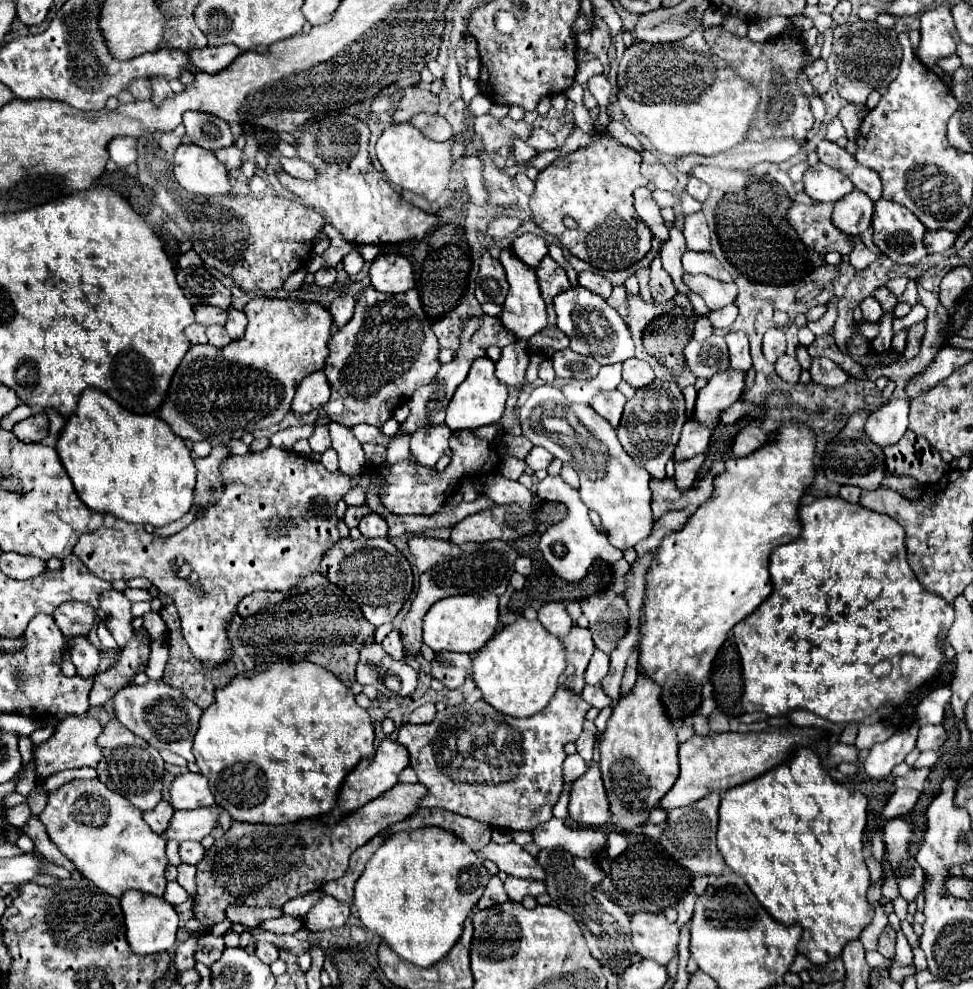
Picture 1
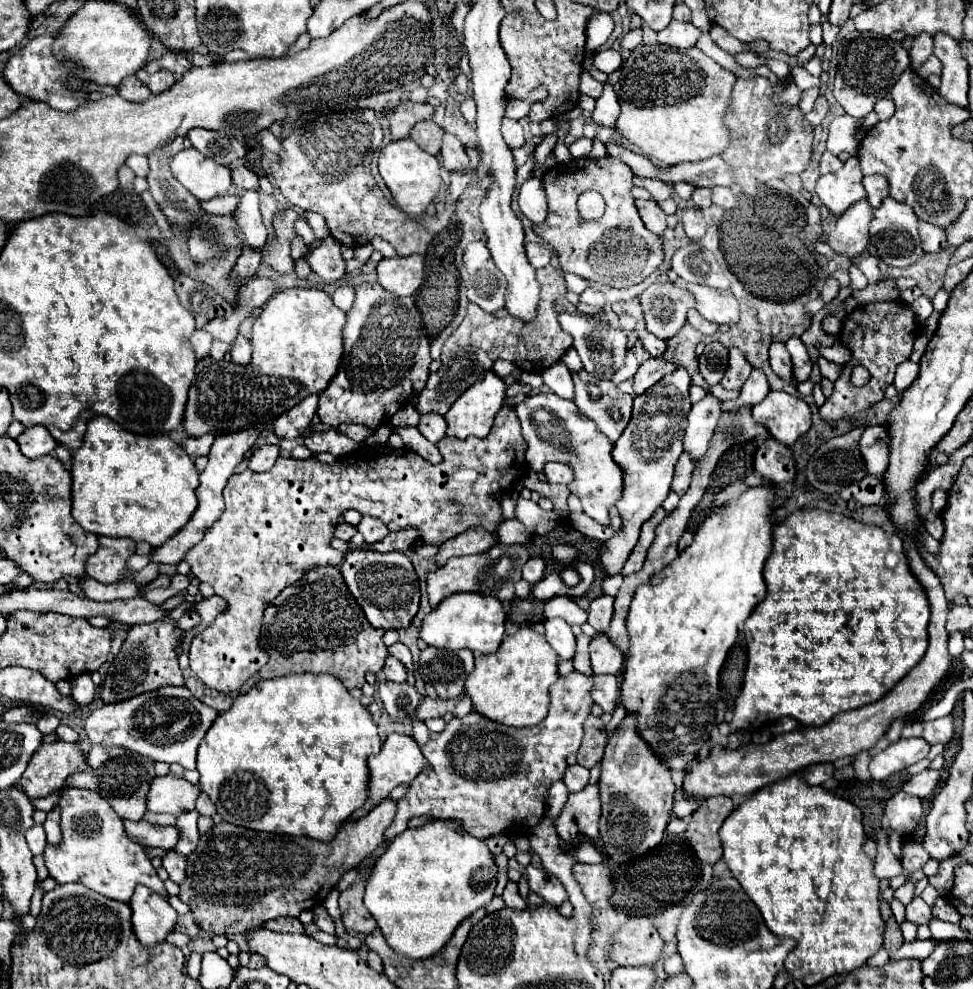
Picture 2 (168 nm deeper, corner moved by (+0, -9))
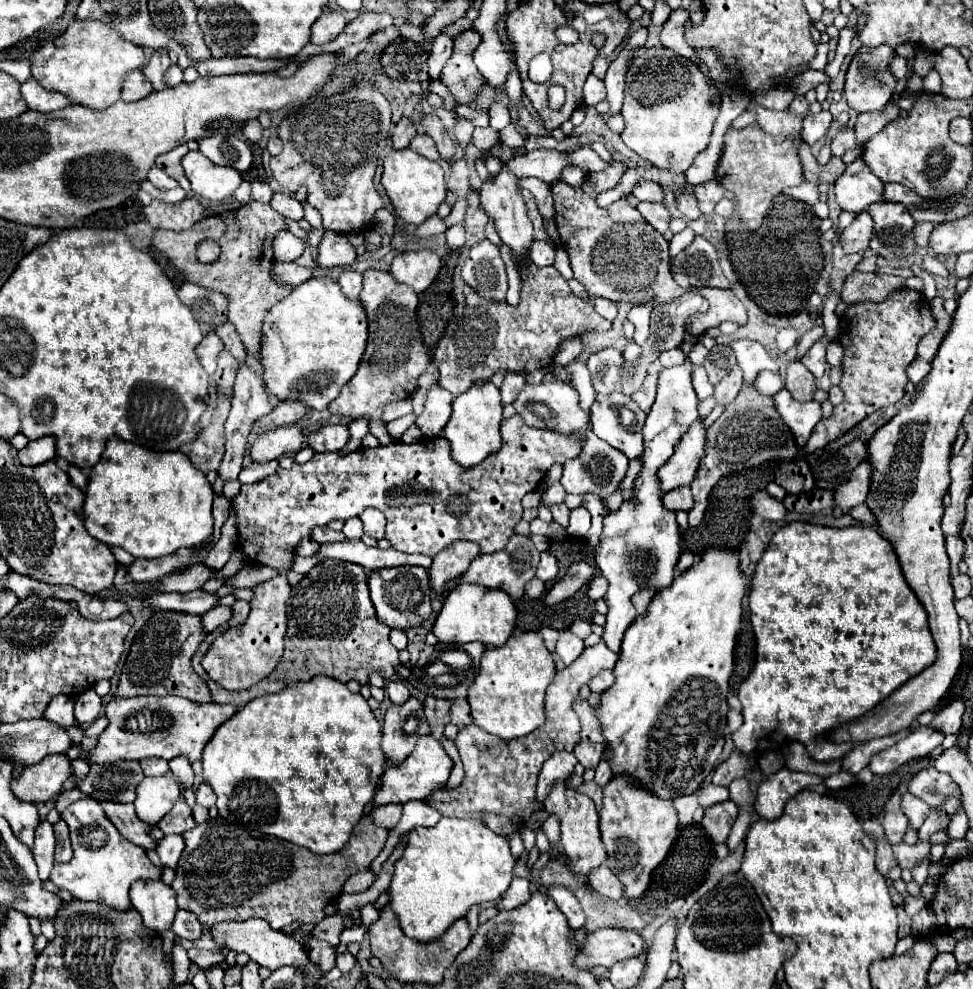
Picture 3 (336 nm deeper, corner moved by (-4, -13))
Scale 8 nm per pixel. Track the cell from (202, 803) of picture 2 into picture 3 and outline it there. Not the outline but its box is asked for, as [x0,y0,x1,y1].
[195,782,215,808]

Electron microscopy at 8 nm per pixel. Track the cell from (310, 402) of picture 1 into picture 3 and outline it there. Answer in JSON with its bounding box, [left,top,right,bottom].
[249,426,303,462]

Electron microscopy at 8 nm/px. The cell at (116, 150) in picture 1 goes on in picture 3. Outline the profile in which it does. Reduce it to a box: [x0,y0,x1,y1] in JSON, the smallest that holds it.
[149,168,179,188]

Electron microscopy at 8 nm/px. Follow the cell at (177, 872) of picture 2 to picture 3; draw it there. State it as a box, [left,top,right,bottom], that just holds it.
[157,834,185,868]

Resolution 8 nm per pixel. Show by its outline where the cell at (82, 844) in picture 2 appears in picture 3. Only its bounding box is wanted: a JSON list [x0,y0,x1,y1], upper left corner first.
[51,798,161,910]

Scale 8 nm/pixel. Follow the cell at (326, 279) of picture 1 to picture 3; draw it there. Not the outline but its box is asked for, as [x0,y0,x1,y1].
[317,232,357,266]

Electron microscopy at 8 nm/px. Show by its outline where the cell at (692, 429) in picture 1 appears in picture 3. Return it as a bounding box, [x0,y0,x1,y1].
[663,486,693,512]

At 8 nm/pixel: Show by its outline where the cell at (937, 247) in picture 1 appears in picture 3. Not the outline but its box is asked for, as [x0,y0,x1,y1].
[913,222,935,246]

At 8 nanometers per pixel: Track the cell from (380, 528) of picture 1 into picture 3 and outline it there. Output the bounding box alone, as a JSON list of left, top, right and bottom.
[359,508,385,540]

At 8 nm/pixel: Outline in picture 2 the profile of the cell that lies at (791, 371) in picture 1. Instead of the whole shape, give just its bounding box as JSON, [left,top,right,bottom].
[785,338,811,384]

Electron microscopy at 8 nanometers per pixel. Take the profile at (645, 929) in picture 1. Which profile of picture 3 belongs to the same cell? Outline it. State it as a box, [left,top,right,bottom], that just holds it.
[573,928,643,970]

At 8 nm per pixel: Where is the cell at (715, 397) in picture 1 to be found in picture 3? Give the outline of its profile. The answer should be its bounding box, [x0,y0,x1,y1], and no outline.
[657,420,705,494]

